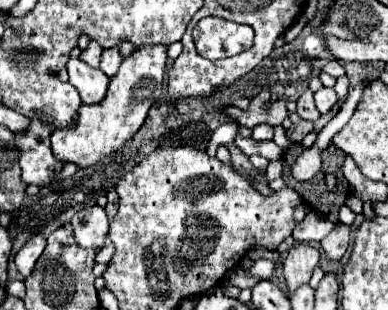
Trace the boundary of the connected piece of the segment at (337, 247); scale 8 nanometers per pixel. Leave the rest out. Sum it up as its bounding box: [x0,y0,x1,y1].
[320,222,350,260]

